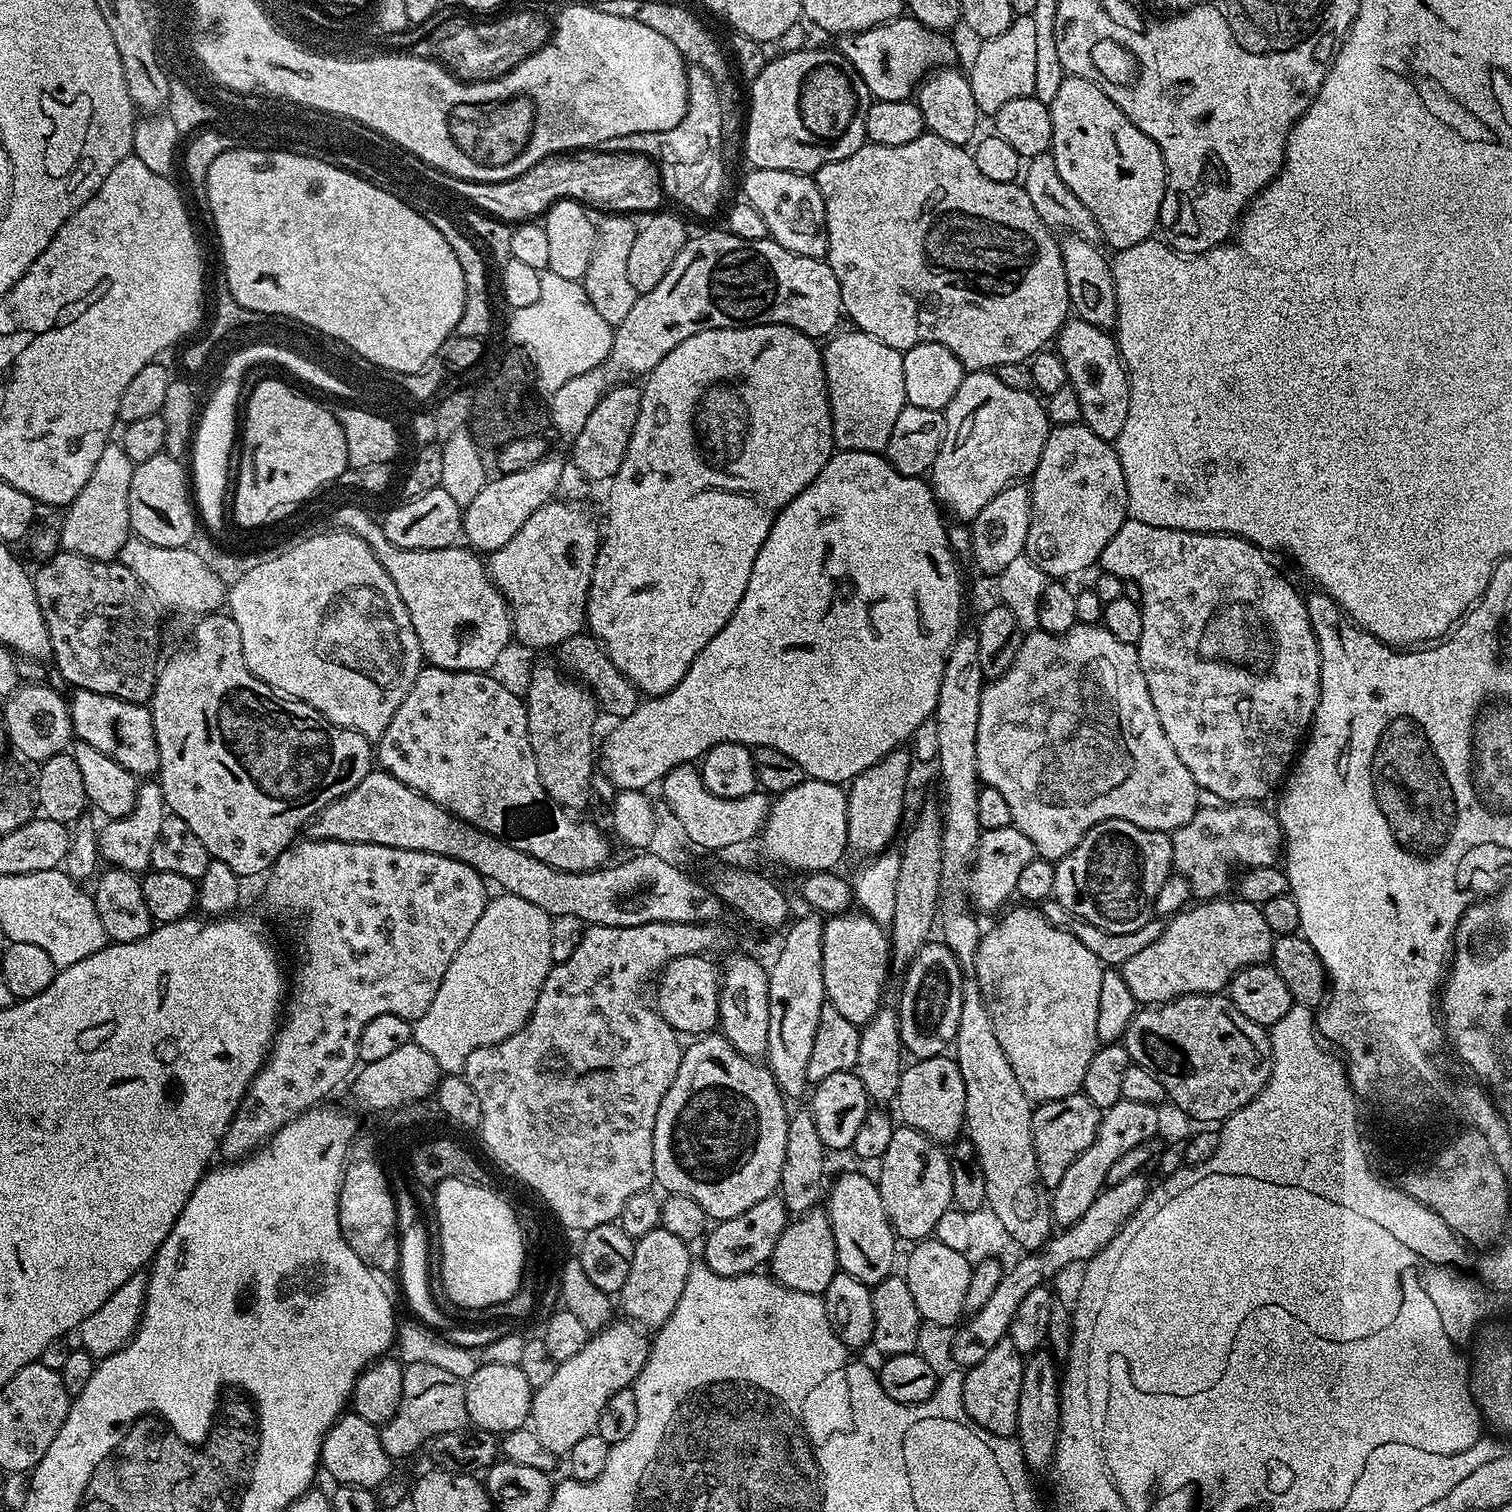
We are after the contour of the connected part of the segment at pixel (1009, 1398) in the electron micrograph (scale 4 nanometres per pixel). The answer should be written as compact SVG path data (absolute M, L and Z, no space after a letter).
M1005 1338L998 1342L998 1346L991 1348L990 1354L986 1354L982 1362L964 1372L964 1409L975 1424L982 1426L982 1430L995 1436L1012 1436L1015 1433L1018 1422L1018 1394L1022 1391L1025 1359L1025 1353L1020 1352L1012 1340Z

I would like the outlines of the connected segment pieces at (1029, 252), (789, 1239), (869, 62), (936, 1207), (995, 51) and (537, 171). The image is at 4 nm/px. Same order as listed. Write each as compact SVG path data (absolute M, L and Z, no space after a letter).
M930 131L914 138L914 142L906 142L906 146L878 146L866 142L861 148L854 150L850 158L821 166L814 173L814 179L826 206L826 259L830 270L834 270L834 278L838 278L843 315L847 319L849 316L859 331L870 334L878 338L878 342L903 353L920 343L940 343L952 351L968 370L994 370L1006 362L1025 363L1032 359L1035 352L1051 345L1060 335L1061 328L1069 319L1071 305L1061 245L1057 238L1055 240L1052 237L1055 236L1053 229L1042 222L1042 218L1038 218L1038 210L1034 210L1030 194L1026 194L1024 187L1016 182L1003 184L986 178L982 170L978 170L976 157L967 147L946 142L946 138L938 138Z
M817 1206L811 1212L797 1215L782 1230L778 1246L774 1246L770 1261L772 1279L790 1290L802 1290L806 1294L818 1296L824 1293L826 1286L830 1286L830 1278L834 1278L837 1271L834 1230L829 1213L823 1207Z
M901 14L886 24L865 32L853 32L839 37L838 51L858 70L862 82L876 100L898 102L907 100L918 85L933 70L955 65L956 52L943 31L927 28L910 14Z
M893 1127L890 1146L878 1161L880 1176L878 1187L882 1194L882 1206L886 1206L892 1230L901 1241L919 1242L929 1239L938 1226L938 1218L953 1207L952 1177L953 1161L943 1152L941 1145L922 1134L916 1128Z
M1032 15L1016 16L1010 26L1006 26L1006 31L998 34L998 38L980 40L978 46L980 49L972 60L972 72L969 71L967 77L974 102L980 107L981 113L994 114L1013 98L1032 95L1038 50Z
M580 150L575 154L557 154L548 157L548 159L543 160L535 164L530 170L526 170L521 176L515 176L509 180L503 180L497 184L491 184L489 188L476 188L478 182L476 180L468 180L468 195L464 198L469 205L475 206L480 212L487 214L489 217L493 217L500 221L505 222L528 222L533 218L539 217L541 214L548 211L548 207L554 203L556 200L578 200L581 204L585 206L593 206L592 204L613 204L613 209L619 210L624 214L633 214L632 212L644 212L643 214L652 214L661 207L660 203L665 203L666 193L664 191L663 184L660 183L660 169L656 166L656 161L650 156L645 156L642 152L602 152L599 150Z

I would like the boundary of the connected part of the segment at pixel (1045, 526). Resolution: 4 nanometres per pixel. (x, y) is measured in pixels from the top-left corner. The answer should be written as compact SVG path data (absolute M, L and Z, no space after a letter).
M1071 424L1070 426L1055 426L1049 431L1046 438L1046 446L1042 450L1042 458L1030 477L1030 491L1032 493L1032 517L1030 518L1030 530L1026 534L1026 555L1033 560L1034 565L1040 567L1048 578L1069 578L1075 572L1084 572L1091 564L1095 565L1099 561L1102 550L1106 550L1106 542L1118 534L1118 530L1129 519L1128 495L1126 494L1126 474L1122 474L1122 462L1118 462L1118 454L1115 447L1109 441L1098 438L1094 430L1090 430L1083 424Z

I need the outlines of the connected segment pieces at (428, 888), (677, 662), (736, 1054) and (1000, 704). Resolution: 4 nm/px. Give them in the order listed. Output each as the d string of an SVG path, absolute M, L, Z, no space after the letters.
M304 838L292 843L272 863L266 876L267 880L264 900L268 903L269 910L274 915L285 916L290 923L296 924L296 969L290 972L290 991L287 993L286 1003L282 1008L282 1019L276 1029L276 1039L273 1040L272 1046L268 1050L264 1065L260 1067L258 1074L250 1082L238 1110L233 1114L230 1126L226 1126L226 1134L220 1139L219 1155L224 1156L223 1159L228 1162L242 1160L245 1156L252 1155L257 1148L267 1144L269 1138L278 1129L286 1126L286 1122L290 1122L295 1116L300 1116L310 1108L317 1107L321 1102L327 1101L324 1099L344 1079L347 1081L353 1075L360 1060L362 1030L370 1022L374 1022L374 1018L378 1018L378 1014L394 1014L403 1020L415 1022L418 1018L422 1018L422 1014L426 1014L426 1010L430 1010L430 1002L434 1002L434 994L438 994L438 986L442 986L442 978L446 978L446 970L450 970L450 962L454 962L458 950L466 942L466 938L470 938L470 930L474 930L474 926L478 926L478 918L482 918L490 899L489 885L484 877L479 876L470 865L461 860L422 850L402 850L394 846L338 842L337 840Z
M746 324L734 328L707 328L674 346L674 350L670 350L670 354L666 354L666 358L648 373L642 384L638 422L634 422L630 446L622 458L622 466L618 466L607 485L608 528L606 524L594 562L586 617L587 631L600 641L614 666L618 666L618 670L622 670L645 697L665 696L674 690L710 638L730 622L734 610L738 610L738 602L742 602L746 594L754 558L758 558L758 550L762 550L762 542L766 542L766 534L770 534L778 514L793 498L802 494L814 478L818 478L833 451L832 415L821 345L813 337L790 326Z
M704 1034L691 1041L692 1045L683 1049L678 1066L678 1074L666 1090L666 1098L662 1098L662 1106L658 1106L658 1118L654 1122L654 1170L652 1171L655 1183L665 1188L665 1193L694 1198L698 1206L708 1215L709 1221L719 1222L729 1220L762 1202L762 1198L773 1195L779 1189L782 1162L786 1158L786 1130L790 1119L790 1108L787 1108L786 1097L780 1091L774 1074L759 1059L743 1056L722 1034Z
M1076 623L1066 634L1055 636L1039 630L1029 631L1025 635L1022 646L1018 650L1018 658L1014 658L1014 666L1006 670L996 680L985 683L982 690L982 706L978 710L978 740L976 742L976 769L980 775L980 783L985 788L998 790L1002 798L1010 806L1011 827L1022 830L1030 842L1034 842L1037 857L1053 862L1061 860L1091 828L1103 820L1125 820L1134 822L1134 826L1142 826L1146 830L1158 830L1169 834L1177 828L1186 826L1190 818L1194 818L1198 807L1198 789L1194 778L1190 778L1190 770L1186 770L1182 758L1174 754L1174 746L1170 746L1170 738L1166 738L1166 730L1162 730L1162 722L1158 722L1158 710L1154 710L1154 702L1150 702L1150 690L1146 686L1146 678L1140 669L1140 659L1136 653L1137 645L1123 644L1110 634L1099 623Z

